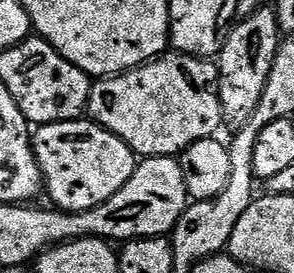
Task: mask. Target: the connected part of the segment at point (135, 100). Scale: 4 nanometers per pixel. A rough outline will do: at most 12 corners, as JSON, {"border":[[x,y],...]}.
{"border":[[165,54],[98,79],[87,116],[138,158],[222,131],[217,65]]}

